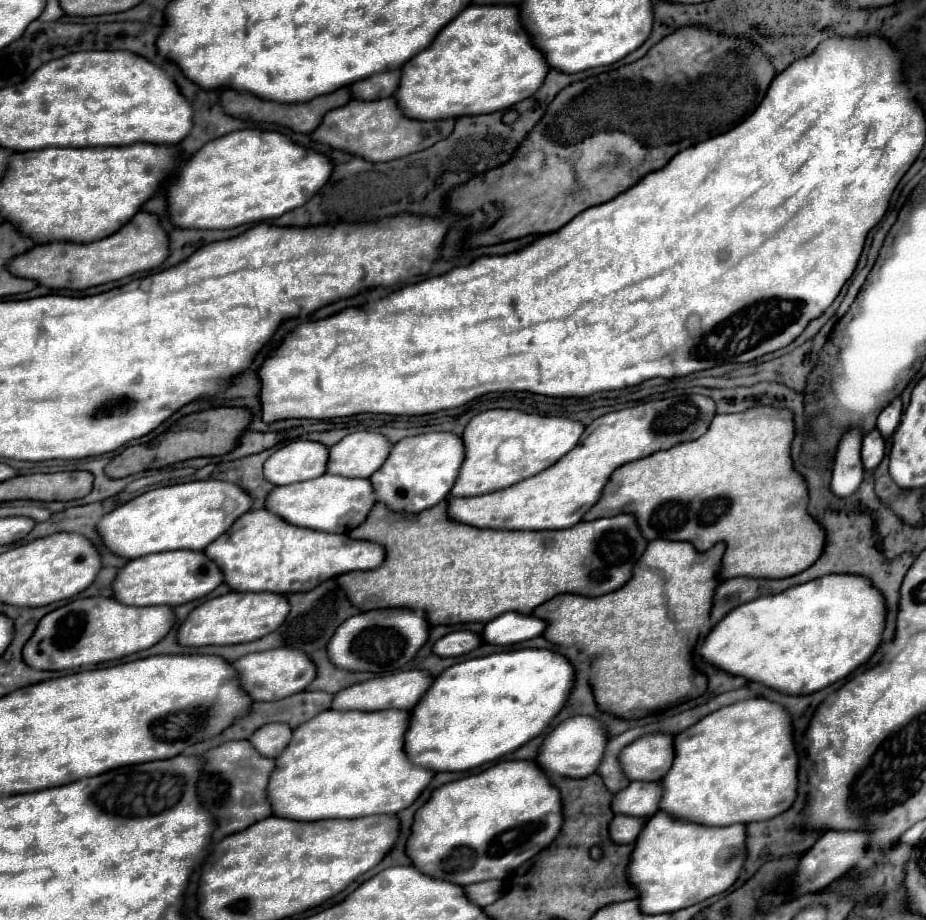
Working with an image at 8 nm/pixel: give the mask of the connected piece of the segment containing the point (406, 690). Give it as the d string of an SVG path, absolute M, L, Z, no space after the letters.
M405 670L389 676L379 676L365 680L361 684L349 686L347 690L341 690L335 696L333 710L385 710L385 708L399 708L399 710L413 710L417 702L425 696L425 692L431 688L433 676L427 670Z

